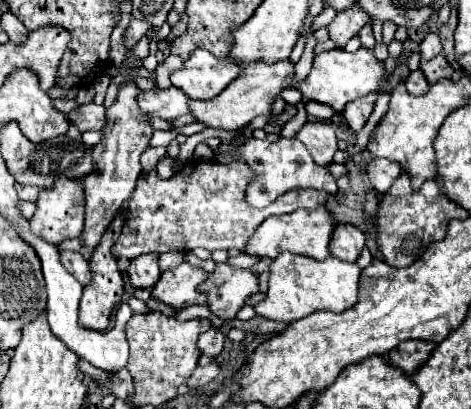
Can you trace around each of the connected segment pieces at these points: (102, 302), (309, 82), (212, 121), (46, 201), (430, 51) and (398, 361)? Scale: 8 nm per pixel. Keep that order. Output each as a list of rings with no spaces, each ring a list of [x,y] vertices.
[[[117,214],[115,220],[109,224],[109,228],[105,230],[101,242],[97,244],[91,260],[89,260],[89,268],[91,268],[91,282],[89,286],[83,290],[83,296],[81,296],[81,312],[79,312],[79,324],[81,328],[89,328],[89,330],[99,330],[99,332],[105,332],[107,330],[107,324],[109,324],[109,316],[115,308],[115,304],[121,302],[121,296],[123,296],[123,278],[119,274],[119,268],[117,268],[117,260],[111,256],[111,246],[115,244],[115,240],[119,238],[119,232],[123,228],[123,216]]]
[[[333,48],[327,52],[321,52],[313,58],[313,68],[309,76],[303,82],[297,82],[295,88],[309,100],[321,102],[331,106],[337,114],[341,114],[347,106],[347,102],[367,96],[369,92],[381,88],[385,90],[389,86],[389,78],[385,78],[385,68],[383,62],[379,62],[373,54],[373,50],[359,48],[357,52],[349,54],[343,48]]]
[[[281,60],[275,64],[247,64],[243,68],[243,74],[239,74],[221,94],[209,100],[191,100],[189,112],[195,118],[195,122],[201,122],[209,128],[221,128],[221,130],[239,130],[245,128],[253,118],[257,116],[269,116],[269,108],[273,104],[273,98],[283,90],[283,80],[291,74],[293,64],[289,60]]]
[[[59,178],[53,182],[49,190],[41,190],[37,198],[37,210],[31,218],[31,230],[45,242],[59,246],[65,238],[79,238],[83,232],[83,214],[85,214],[85,200],[83,200],[83,186],[81,180]]]
[[[437,34],[425,36],[425,40],[419,46],[419,52],[421,52],[421,60],[431,60],[437,54],[441,54],[441,40],[439,40],[439,36]]]
[[[407,340],[401,342],[395,350],[389,352],[389,364],[403,370],[407,376],[413,374],[433,352],[435,344],[425,340]]]

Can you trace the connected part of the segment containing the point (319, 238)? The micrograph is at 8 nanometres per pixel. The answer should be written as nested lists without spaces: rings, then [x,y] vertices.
[[[319,206],[317,210],[295,210],[285,216],[269,216],[249,238],[243,252],[259,258],[275,258],[281,252],[291,252],[315,260],[325,260],[329,256],[329,238],[333,234],[333,226],[335,226],[333,216],[325,206]]]

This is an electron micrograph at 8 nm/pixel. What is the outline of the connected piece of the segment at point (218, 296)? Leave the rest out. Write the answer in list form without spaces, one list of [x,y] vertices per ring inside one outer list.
[[[219,264],[201,284],[201,292],[207,294],[207,308],[221,320],[235,318],[257,288],[257,276],[251,270],[237,270],[229,264]]]

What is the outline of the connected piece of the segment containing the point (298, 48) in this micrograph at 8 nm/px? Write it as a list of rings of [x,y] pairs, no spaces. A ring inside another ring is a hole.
[[[312,25],[309,28],[309,30],[307,32],[305,32],[305,34],[303,34],[303,36],[300,36],[295,47],[293,48],[293,51],[289,57],[289,59],[292,62],[298,62],[299,59],[301,58],[303,52],[304,52],[304,47],[305,47],[305,42],[306,39],[310,36],[314,34],[314,30],[312,29]]]

